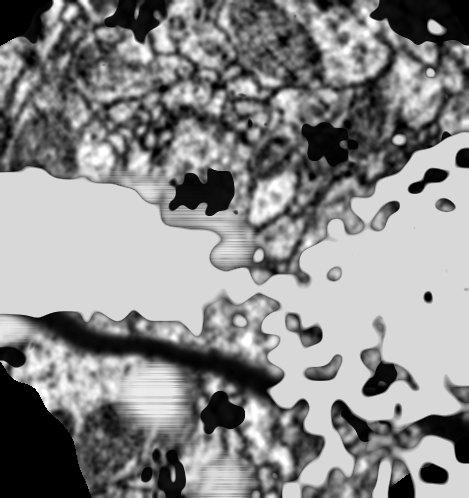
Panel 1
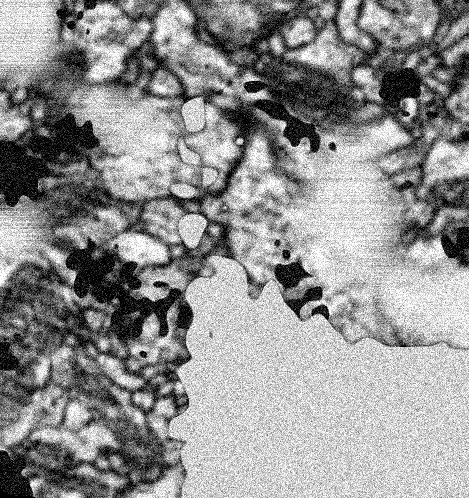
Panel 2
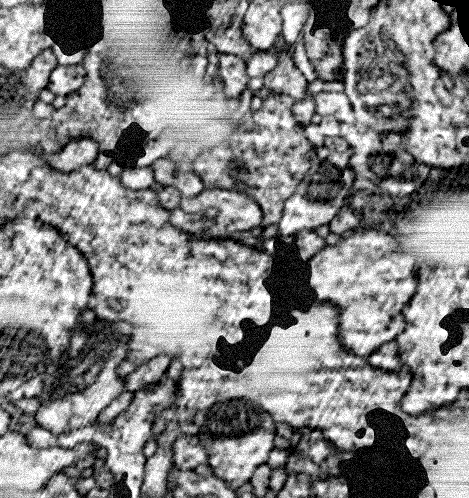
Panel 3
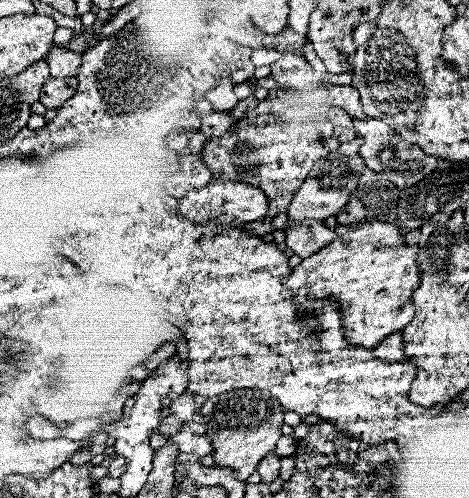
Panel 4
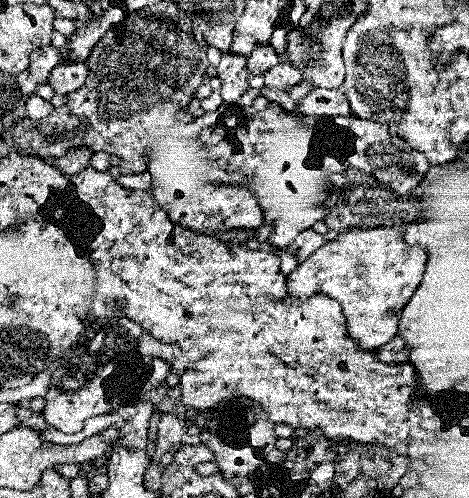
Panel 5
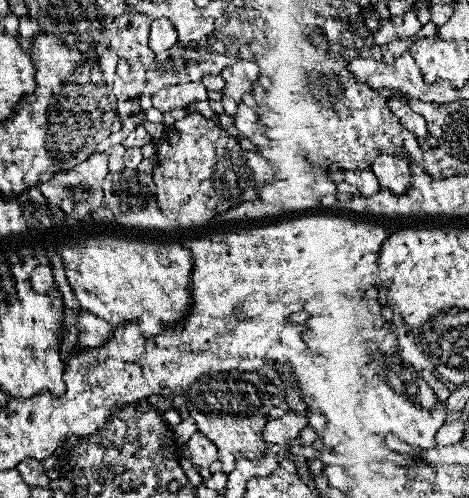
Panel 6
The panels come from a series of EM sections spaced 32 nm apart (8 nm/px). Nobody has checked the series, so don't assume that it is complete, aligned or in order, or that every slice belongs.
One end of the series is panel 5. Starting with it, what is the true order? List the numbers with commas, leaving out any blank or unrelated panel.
5, 3, 4, 1, 6, 2

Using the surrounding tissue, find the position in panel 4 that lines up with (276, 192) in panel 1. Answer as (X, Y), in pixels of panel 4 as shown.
(325, 201)

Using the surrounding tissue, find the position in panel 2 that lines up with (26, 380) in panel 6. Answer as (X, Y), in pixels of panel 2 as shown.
(115, 19)

